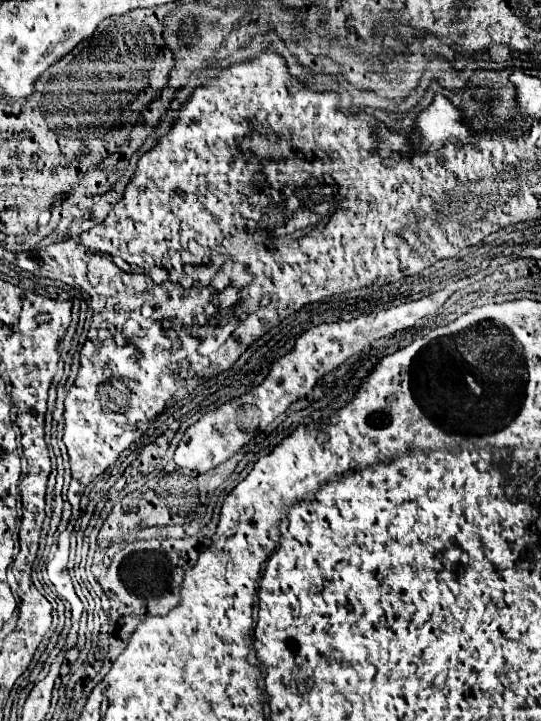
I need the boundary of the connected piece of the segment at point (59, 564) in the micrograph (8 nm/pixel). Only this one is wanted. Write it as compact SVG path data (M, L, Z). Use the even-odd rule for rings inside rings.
M70 527L63 532L58 543L58 551L48 563L48 577L56 587L58 595L72 605L72 627L78 627L82 615L82 601L74 593L74 585L68 575L68 549L70 549Z

